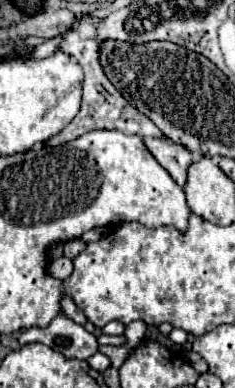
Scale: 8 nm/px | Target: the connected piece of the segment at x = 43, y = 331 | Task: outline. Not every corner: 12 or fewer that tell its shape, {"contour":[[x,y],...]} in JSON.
{"contour":[[65,314],[47,328],[23,330],[19,344],[53,346],[67,358],[93,356],[91,332]]}

